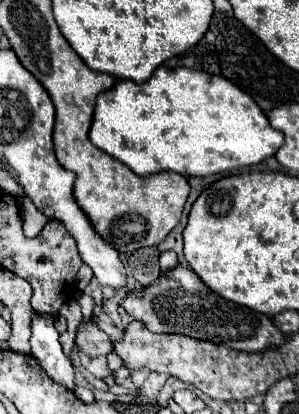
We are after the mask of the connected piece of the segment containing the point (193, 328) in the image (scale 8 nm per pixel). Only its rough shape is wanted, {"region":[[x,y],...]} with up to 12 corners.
{"region":[[189,266],[121,300],[155,334],[245,352],[283,340],[271,318],[221,298]]}

